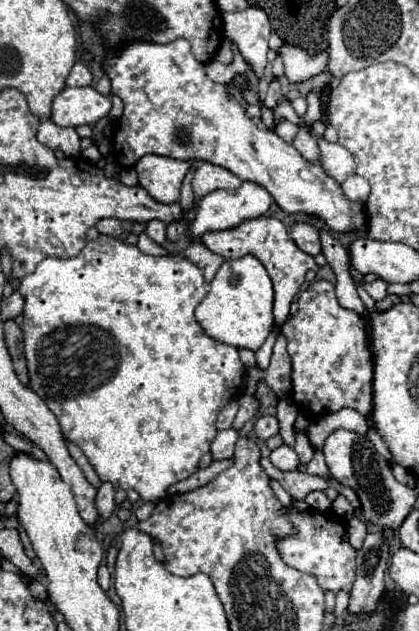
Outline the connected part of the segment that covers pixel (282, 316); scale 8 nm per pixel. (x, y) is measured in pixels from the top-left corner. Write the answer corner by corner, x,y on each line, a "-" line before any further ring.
259,217
259,219
245,221
235,229
207,233
205,237
201,237
201,243
205,243
213,253
217,253
225,259
239,259
243,255
255,255
265,265
265,269
273,281
273,289
275,289
273,315
275,315
277,325
283,325
287,321
289,305
291,305
293,297
297,295
299,287
303,285
307,271
317,267
315,259
295,245
295,241
289,237
285,225
275,217

